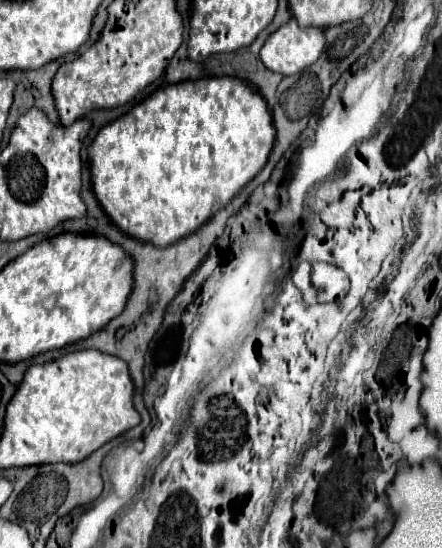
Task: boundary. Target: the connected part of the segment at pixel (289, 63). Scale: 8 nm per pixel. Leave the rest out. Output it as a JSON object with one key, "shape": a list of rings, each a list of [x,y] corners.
{"shape":[[[296,19],[274,31],[260,49],[260,61],[274,73],[296,75],[310,67],[326,45],[320,27],[300,27]]]}

